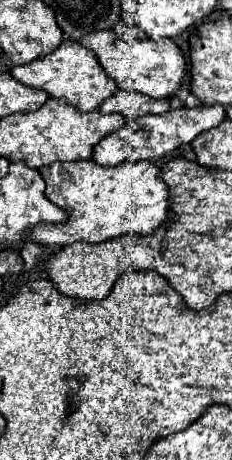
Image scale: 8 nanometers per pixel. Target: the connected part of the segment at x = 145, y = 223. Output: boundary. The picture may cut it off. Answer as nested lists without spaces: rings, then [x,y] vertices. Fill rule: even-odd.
[[[94,161],[52,163],[42,167],[46,181],[44,195],[68,215],[66,223],[36,225],[26,231],[26,239],[40,245],[70,245],[76,241],[102,243],[126,233],[152,233],[168,217],[168,191],[158,179],[158,167],[152,161],[124,161],[114,167],[102,167]]]

